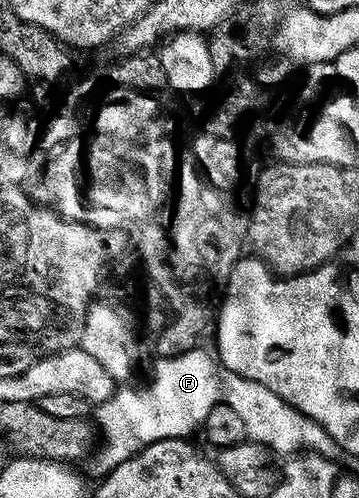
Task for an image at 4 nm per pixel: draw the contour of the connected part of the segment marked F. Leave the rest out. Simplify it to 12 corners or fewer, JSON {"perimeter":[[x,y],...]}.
{"perimeter":[[199,347],[152,388],[95,405],[96,478],[154,442],[191,437],[219,403],[251,443],[331,457],[336,441],[274,390]]}

